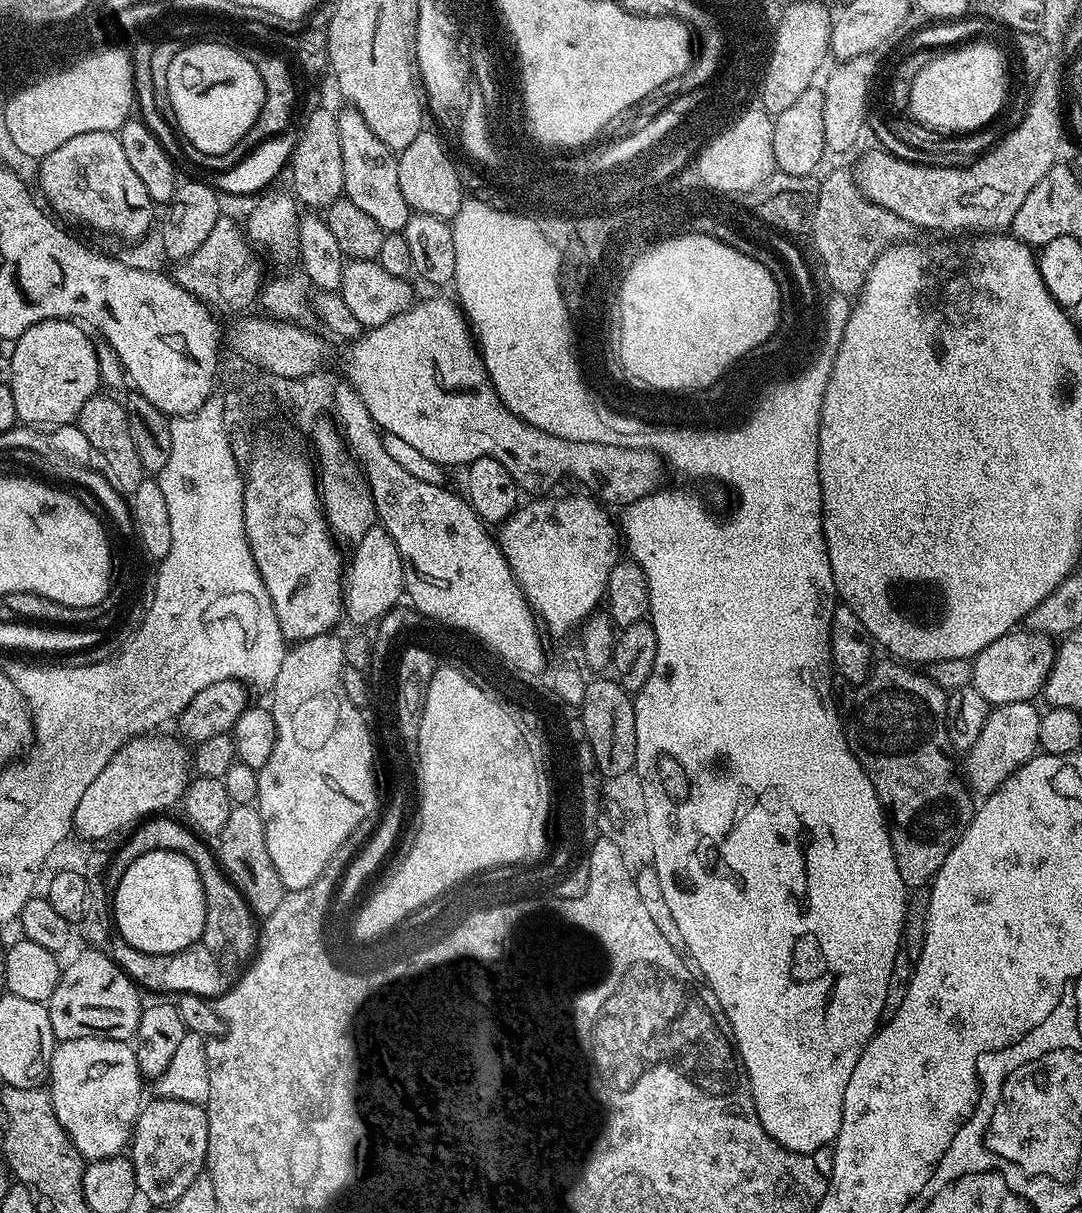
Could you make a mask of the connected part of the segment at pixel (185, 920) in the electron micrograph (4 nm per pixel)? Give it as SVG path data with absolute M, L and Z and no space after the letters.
M154 846L131 862L111 893L110 907L115 931L120 931L119 939L148 955L173 955L192 944L201 943L206 926L206 894L202 890L202 879L190 858L175 847Z

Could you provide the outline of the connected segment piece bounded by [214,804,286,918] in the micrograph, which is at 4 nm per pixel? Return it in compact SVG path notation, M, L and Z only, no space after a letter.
M237 804L230 810L226 826L222 826L220 835L215 837L214 851L220 867L232 879L232 885L244 895L244 901L257 917L267 918L278 910L278 902L282 902L286 890L282 878L278 878L278 870L274 870L274 862L270 862L262 814L255 804Z

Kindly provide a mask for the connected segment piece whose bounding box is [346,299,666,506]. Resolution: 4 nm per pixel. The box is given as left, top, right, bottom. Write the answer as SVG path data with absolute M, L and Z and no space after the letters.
M449 300L413 303L402 314L390 318L390 322L369 327L368 336L366 332L351 341L352 365L348 368L346 379L358 398L366 402L366 410L370 410L370 418L374 418L381 433L402 439L430 462L441 464L448 470L455 464L467 466L478 458L494 458L502 462L506 470L510 470L510 478L514 478L516 487L532 492L530 494L551 493L548 491L563 476L573 476L605 505L627 506L661 487L660 479L666 473L666 465L648 448L623 448L599 442L563 440L530 426L513 414L492 388L488 373L484 370L484 359L480 357L480 349L476 347L471 327L464 319L459 303Z

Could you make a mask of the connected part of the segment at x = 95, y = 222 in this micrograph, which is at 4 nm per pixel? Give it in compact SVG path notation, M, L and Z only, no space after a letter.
M117 133L78 134L70 138L70 142L62 142L58 150L39 161L39 182L45 198L48 199L47 207L57 217L69 216L96 232L121 236L124 240L143 238L144 204L146 205L144 187L126 159Z

